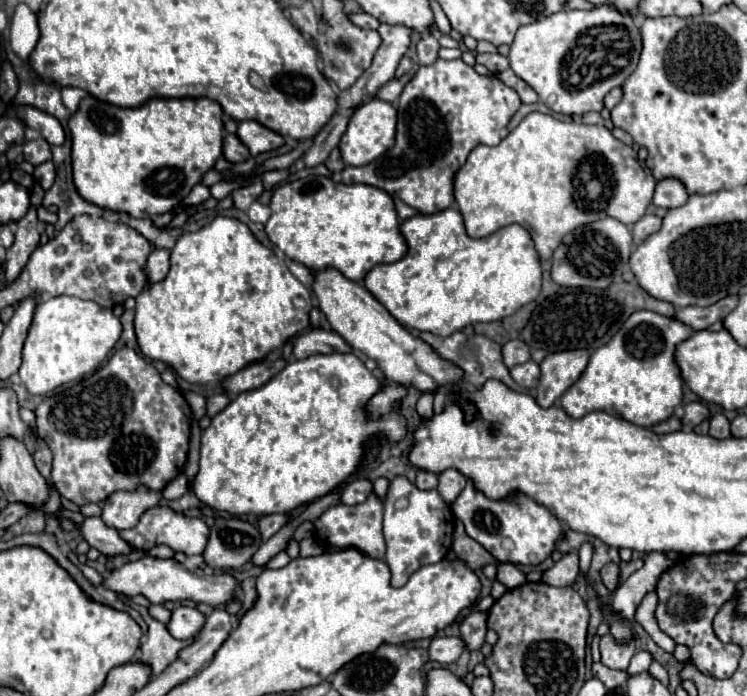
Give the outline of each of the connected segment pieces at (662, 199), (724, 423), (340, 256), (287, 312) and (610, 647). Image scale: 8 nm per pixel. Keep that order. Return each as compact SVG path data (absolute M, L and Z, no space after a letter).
M666 177L666 179L656 181L652 205L672 209L672 207L684 205L686 201L688 201L688 193L686 193L686 187L682 185L682 181L678 181L674 177Z
M716 413L710 419L710 435L716 439L728 439L730 437L730 421L724 413Z
M310 175L278 187L270 209L272 217L266 223L270 241L288 259L312 271L336 269L350 281L362 281L374 265L400 261L408 253L394 199L372 185L344 185Z
M216 217L210 225L198 229L194 233L184 233L184 235L178 237L178 241L176 241L176 245L174 245L174 249L170 253L170 271L168 271L168 275L160 283L152 283L148 289L144 289L136 297L134 329L136 329L136 337L138 337L138 347L146 357L170 365L182 379L186 379L190 383L218 383L224 377L244 369L246 365L264 359L270 351L282 347L288 339L302 333L302 329L306 329L310 325L310 321L308 321L310 307L312 307L310 291L290 273L288 265L272 249L264 247L242 221L238 221L234 217Z
M604 635L600 639L600 653L602 653L602 663L610 669L626 669L632 655L636 653L634 641L628 645L616 645L612 641L612 635Z

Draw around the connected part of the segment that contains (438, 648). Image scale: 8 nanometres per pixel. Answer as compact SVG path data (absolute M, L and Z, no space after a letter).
M434 637L428 647L430 659L442 665L454 663L462 651L464 651L464 641L460 637Z

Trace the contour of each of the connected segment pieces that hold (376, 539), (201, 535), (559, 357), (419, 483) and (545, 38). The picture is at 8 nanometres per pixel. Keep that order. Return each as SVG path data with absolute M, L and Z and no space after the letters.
M374 491L368 495L368 499L360 505L348 507L348 505L334 505L330 509L326 509L316 521L314 521L314 533L318 539L338 547L338 549L360 549L364 553L368 553L370 557L376 559L384 559L386 553L386 543L384 543L384 535L382 535L382 511L384 511L384 499L380 499Z
M152 507L148 513L144 513L136 527L120 531L120 537L134 549L150 549L154 545L168 545L172 551L184 551L186 555L198 555L204 551L208 543L208 527L202 519L186 517L182 513L176 513L170 507Z
M576 349L576 351L560 351L548 355L542 363L542 377L538 383L538 395L536 401L540 407L548 409L556 403L556 399L562 397L562 393L580 377L580 373L588 365L588 351Z
M418 471L416 475L416 487L418 489L434 489L438 485L438 475L430 473L430 471Z
M600 5L592 11L566 9L560 13L552 13L542 21L522 25L516 31L516 37L510 45L510 69L526 81L540 97L540 101L550 107L554 113L562 115L584 115L588 111L602 111L604 95L620 87L624 77L636 69L636 61L640 57L640 31L632 17L614 11L608 5Z

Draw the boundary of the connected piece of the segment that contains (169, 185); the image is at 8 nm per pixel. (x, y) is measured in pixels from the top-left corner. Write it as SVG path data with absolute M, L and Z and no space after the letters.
M92 95L84 97L76 109L76 113L72 113L70 121L70 135L72 135L72 179L76 185L76 191L80 193L80 197L84 197L88 203L98 205L102 209L110 209L116 213L128 213L132 217L150 217L150 215L162 215L168 213L178 201L182 201L190 189L194 185L200 183L202 175L214 167L216 159L222 155L222 137L224 137L224 127L222 127L222 109L216 101L208 99L208 97L200 97L200 99L162 99L162 97L154 97L148 99L146 103L142 103L140 107L134 109L126 109L126 107L116 107L110 103L104 103Z

